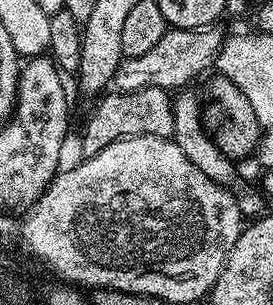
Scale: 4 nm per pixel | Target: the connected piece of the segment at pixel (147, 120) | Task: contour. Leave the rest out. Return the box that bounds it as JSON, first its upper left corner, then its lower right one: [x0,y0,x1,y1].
[83,88,173,157]

